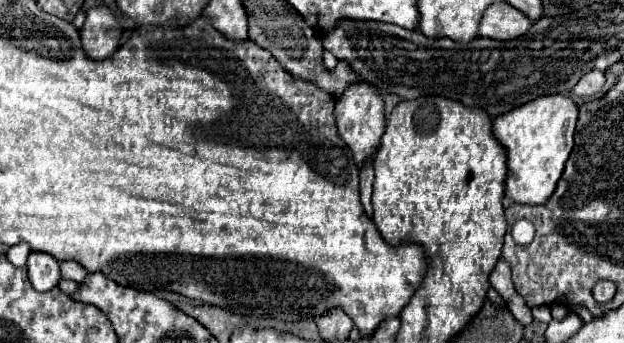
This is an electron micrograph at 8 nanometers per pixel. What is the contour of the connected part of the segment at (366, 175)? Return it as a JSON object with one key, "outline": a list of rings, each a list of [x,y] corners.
{"outline":[[[367,160],[365,166],[361,168],[361,204],[363,204],[363,210],[369,214],[369,218],[373,216],[371,186],[373,186],[373,162]]]}

